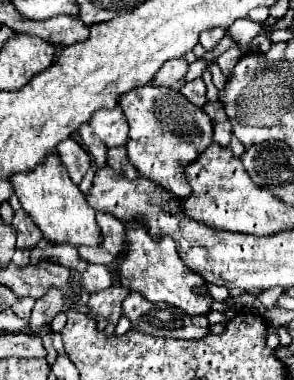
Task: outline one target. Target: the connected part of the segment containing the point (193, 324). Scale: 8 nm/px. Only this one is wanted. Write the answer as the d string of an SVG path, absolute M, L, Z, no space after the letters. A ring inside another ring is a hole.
M130 294L124 300L124 316L130 320L132 330L160 338L198 340L210 332L210 322L206 316L194 318L176 306L146 302L140 294Z

